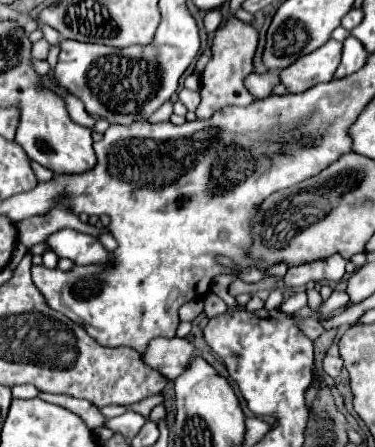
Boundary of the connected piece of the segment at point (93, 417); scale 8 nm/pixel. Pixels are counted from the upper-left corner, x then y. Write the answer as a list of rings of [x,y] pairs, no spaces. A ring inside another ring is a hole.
[[[40,394],[40,398],[46,400],[46,402],[54,402],[54,404],[66,408],[66,410],[78,414],[78,416],[86,422],[86,426],[88,426],[90,430],[102,426],[104,420],[106,420],[106,418],[100,414],[100,410],[98,410],[94,404],[86,402],[86,400],[76,400],[76,398],[72,398],[72,396],[56,396],[56,394]]]

